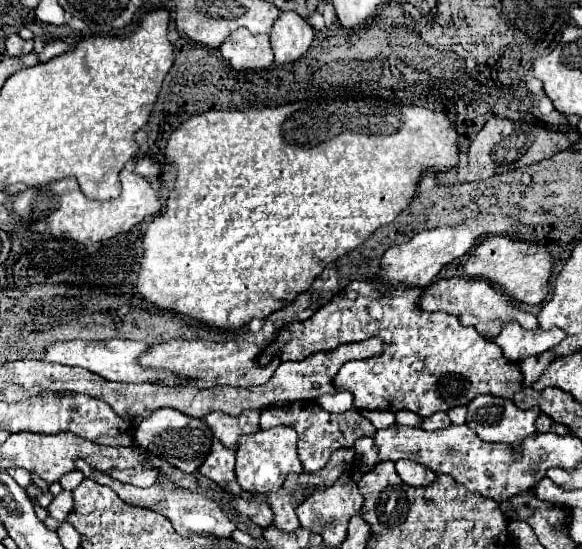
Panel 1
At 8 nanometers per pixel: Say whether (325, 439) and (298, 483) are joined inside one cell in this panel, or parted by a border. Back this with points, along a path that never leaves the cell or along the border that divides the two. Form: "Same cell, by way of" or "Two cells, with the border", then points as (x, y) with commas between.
Two cells, with the border (303, 471), (320, 471), (328, 463), (328, 460), (330, 460), (332, 452), (335, 452), (336, 450), (338, 450), (338, 448), (353, 447)

